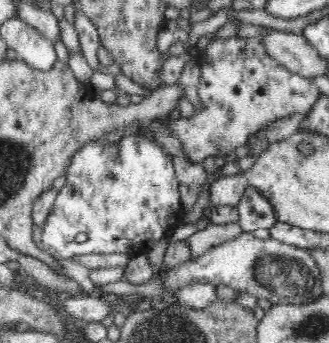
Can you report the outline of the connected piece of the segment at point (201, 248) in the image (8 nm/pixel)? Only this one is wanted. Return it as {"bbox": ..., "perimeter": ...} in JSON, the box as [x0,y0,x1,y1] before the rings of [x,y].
{"bbox":[184,221,243,260],"perimeter":[[[239,221],[225,224],[209,223],[204,229],[198,230],[196,234],[186,238],[184,241],[188,243],[192,258],[196,260],[212,247],[222,244],[222,242],[234,240],[243,231]]]}

